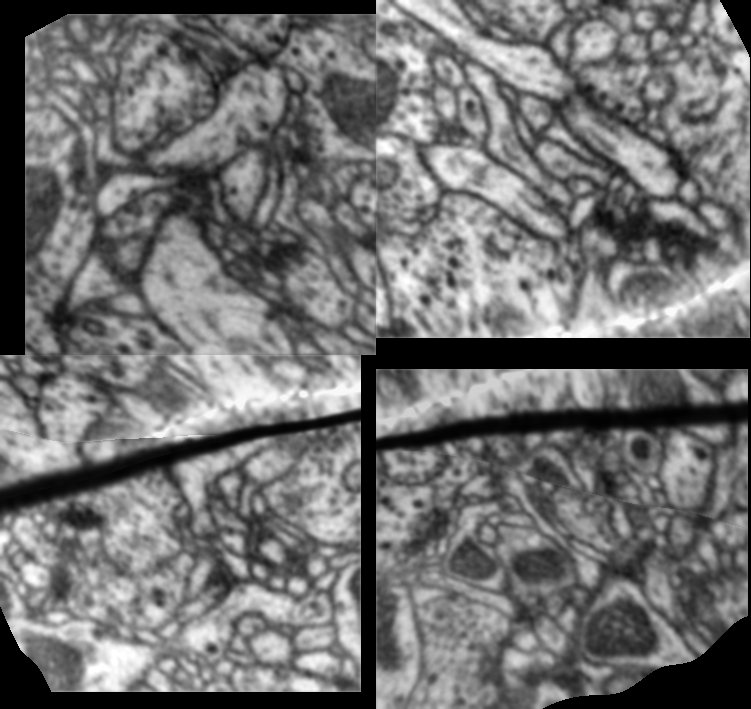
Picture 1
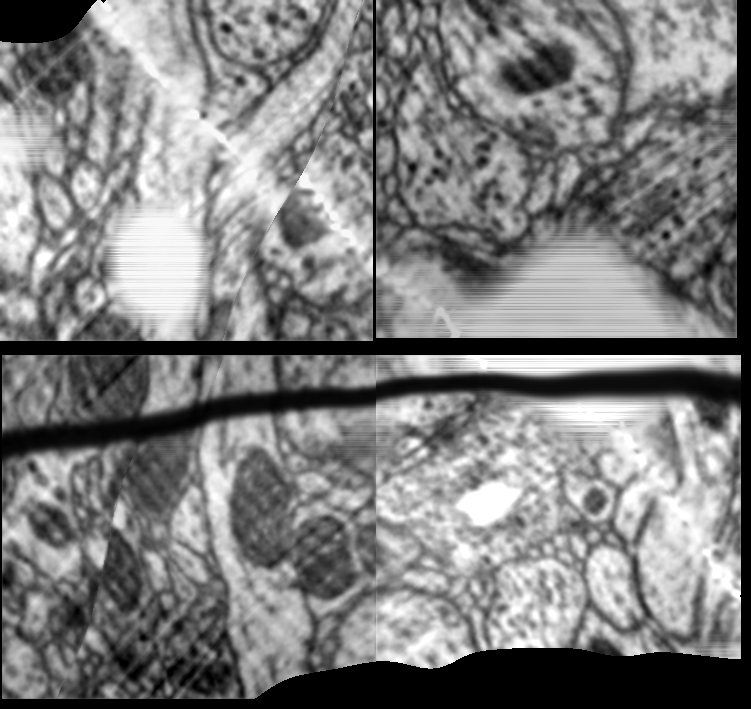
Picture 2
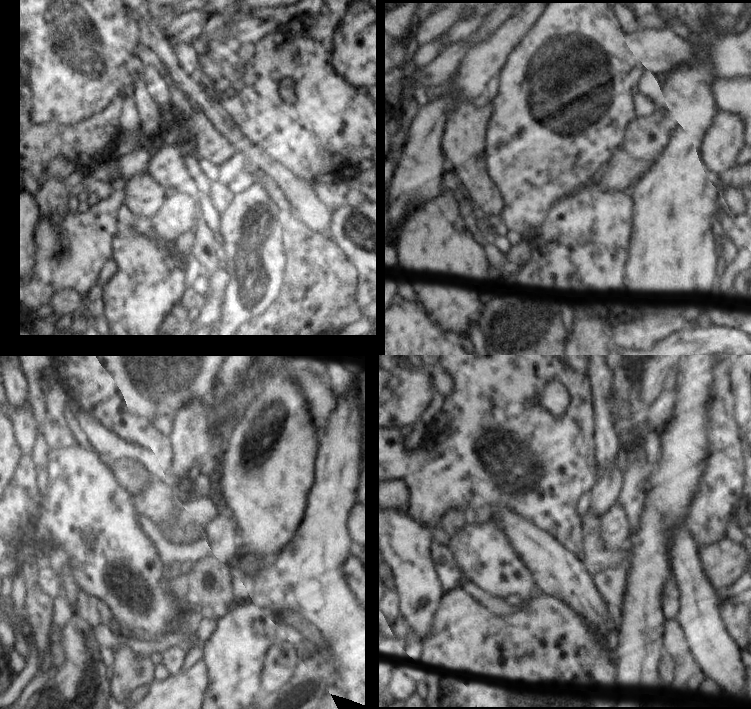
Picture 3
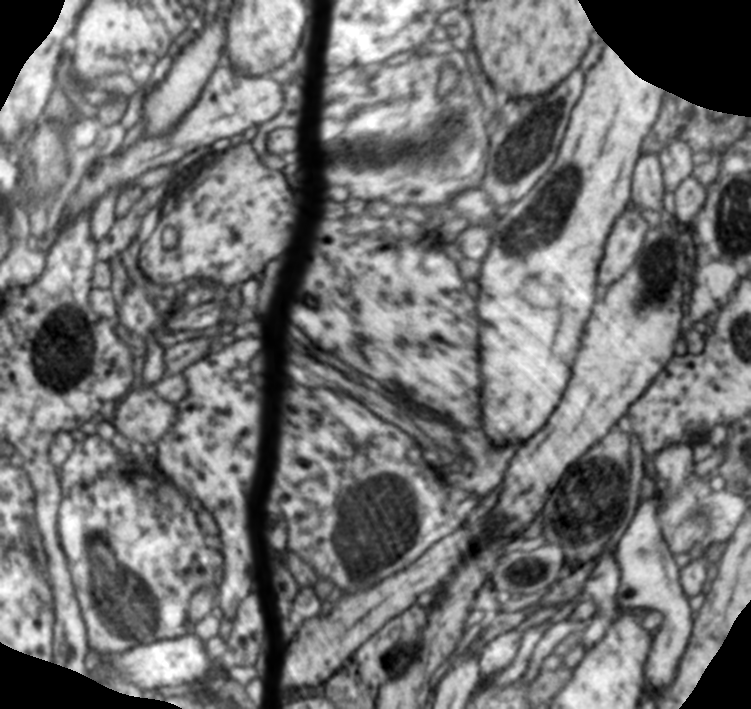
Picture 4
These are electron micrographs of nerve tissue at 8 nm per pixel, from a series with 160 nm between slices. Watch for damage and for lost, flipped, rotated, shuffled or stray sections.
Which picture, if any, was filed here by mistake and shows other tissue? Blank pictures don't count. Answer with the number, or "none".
none

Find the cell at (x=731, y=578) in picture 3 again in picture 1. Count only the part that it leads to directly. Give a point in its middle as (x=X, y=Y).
(x=595, y=41)

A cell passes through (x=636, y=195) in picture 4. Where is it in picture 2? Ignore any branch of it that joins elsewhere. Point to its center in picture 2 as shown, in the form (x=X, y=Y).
(x=195, y=567)

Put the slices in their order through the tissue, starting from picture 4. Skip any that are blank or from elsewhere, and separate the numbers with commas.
4, 2, 1, 3

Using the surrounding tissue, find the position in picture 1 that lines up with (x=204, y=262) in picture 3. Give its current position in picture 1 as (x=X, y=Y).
(x=340, y=659)

